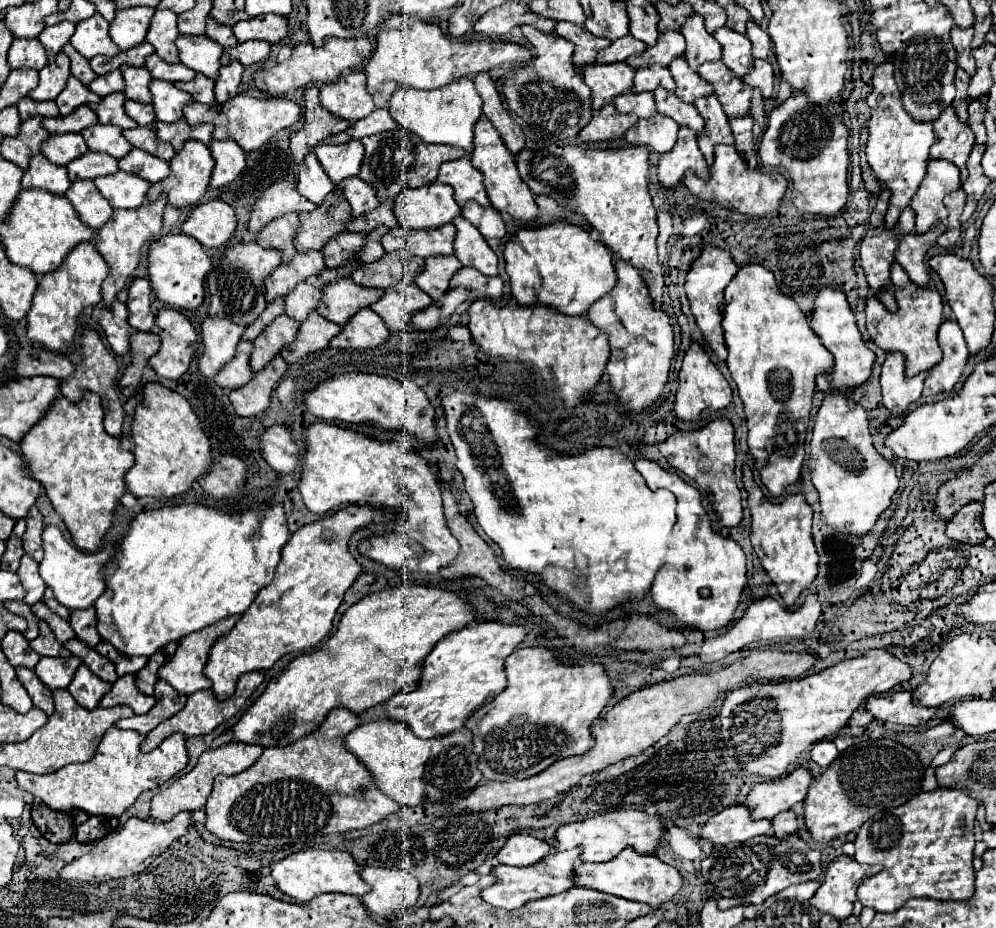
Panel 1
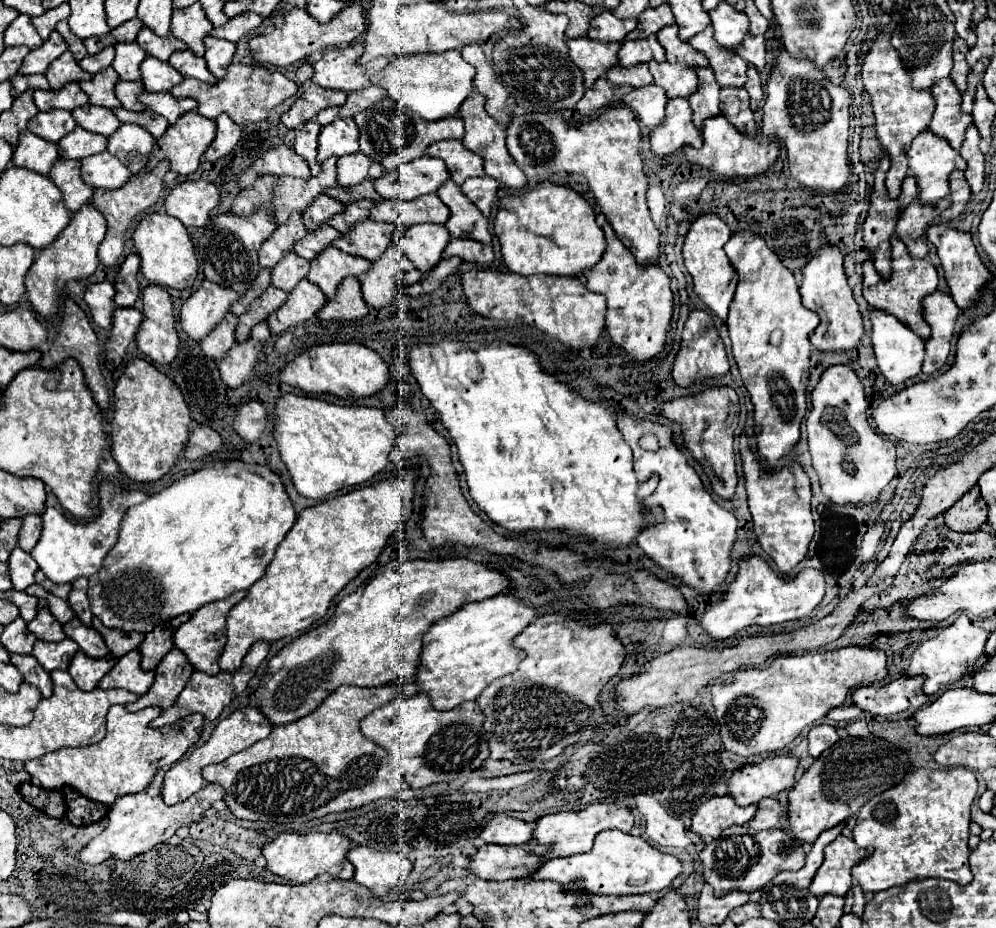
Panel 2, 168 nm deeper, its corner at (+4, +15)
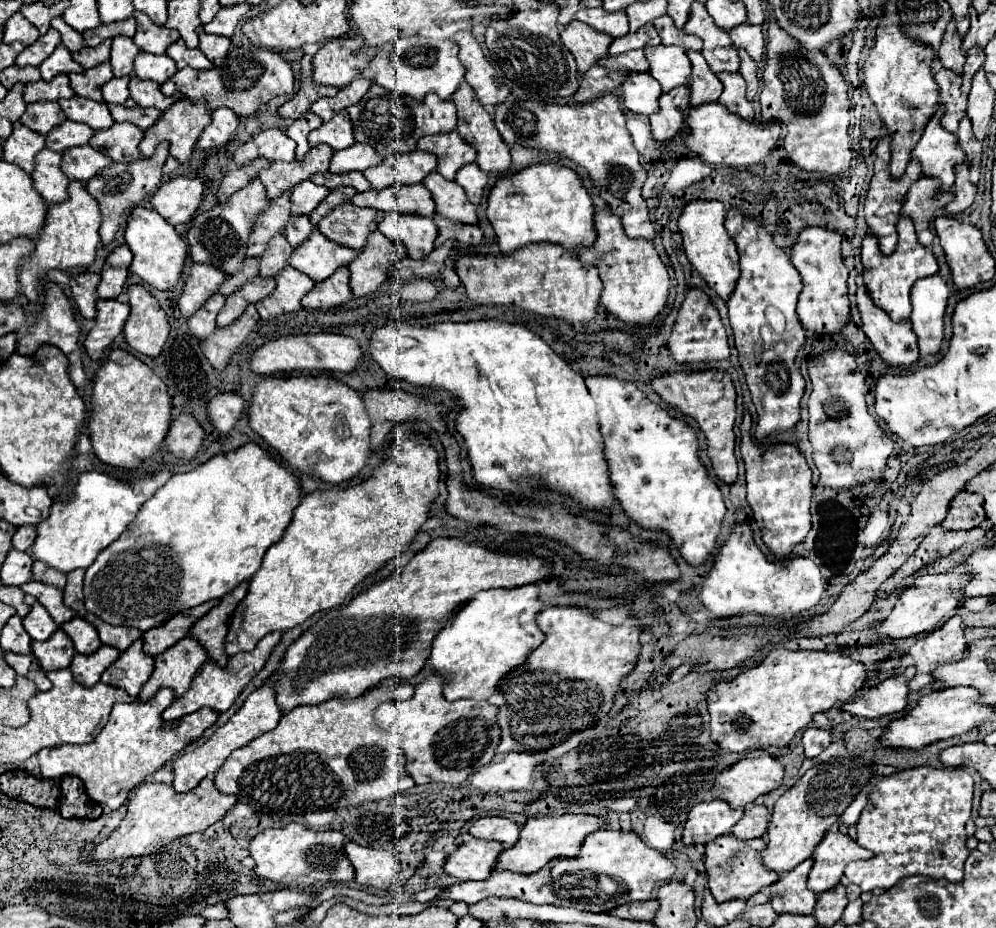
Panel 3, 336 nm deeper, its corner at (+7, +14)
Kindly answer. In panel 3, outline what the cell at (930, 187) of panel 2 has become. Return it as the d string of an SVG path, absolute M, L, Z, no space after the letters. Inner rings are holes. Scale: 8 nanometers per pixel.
M940 107L924 129L922 139L912 149L912 157L918 157L926 177L938 177L942 189L952 189L954 167L966 161L966 155L958 143L958 135L946 131L940 125L944 109Z

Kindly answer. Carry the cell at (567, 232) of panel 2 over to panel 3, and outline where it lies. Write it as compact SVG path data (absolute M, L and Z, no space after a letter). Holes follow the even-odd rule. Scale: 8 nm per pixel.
M554 161L536 163L514 175L500 177L488 195L488 221L492 223L502 253L534 243L548 241L564 249L590 247L596 239L592 199L580 177Z

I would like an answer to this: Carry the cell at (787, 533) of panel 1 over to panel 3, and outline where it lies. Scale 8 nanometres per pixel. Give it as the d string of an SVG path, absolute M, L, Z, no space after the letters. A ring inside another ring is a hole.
M746 413L742 431L742 459L746 463L746 485L748 485L748 503L754 511L758 529L768 549L784 557L792 551L794 545L802 543L810 531L810 499L812 499L812 471L796 445L776 443L762 447L750 439L750 417Z

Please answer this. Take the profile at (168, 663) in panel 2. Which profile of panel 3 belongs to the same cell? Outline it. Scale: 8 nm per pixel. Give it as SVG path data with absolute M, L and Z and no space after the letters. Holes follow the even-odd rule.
M184 637L164 653L154 657L154 673L146 681L138 699L150 699L160 687L172 687L176 697L190 689L192 677L208 659L208 653L194 637Z

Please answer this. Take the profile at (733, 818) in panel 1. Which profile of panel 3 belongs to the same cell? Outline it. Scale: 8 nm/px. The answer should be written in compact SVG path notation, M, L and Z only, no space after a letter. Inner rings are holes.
M714 799L710 803L698 803L690 809L684 831L682 843L696 845L696 843L710 843L720 835L728 835L732 825L742 817L744 809L732 809L726 801Z

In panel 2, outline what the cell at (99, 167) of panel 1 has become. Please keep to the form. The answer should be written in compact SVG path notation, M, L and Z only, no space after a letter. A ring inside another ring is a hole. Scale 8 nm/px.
M75 128L71 134L61 138L57 142L59 146L59 156L61 158L71 158L71 160L81 160L85 156L93 156L99 152L107 150L107 138L101 134L87 132L83 128Z

